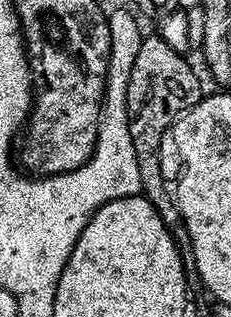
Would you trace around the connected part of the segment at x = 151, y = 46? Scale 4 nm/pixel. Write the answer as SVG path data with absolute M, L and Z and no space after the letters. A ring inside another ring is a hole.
M152 35L144 39L137 51L137 63L133 63L133 71L129 75L127 118L129 135L133 135L133 151L137 151L137 171L141 174L142 196L146 197L147 202L161 215L165 227L179 248L184 269L191 271L195 267L193 243L189 239L179 209L175 206L170 191L167 190L157 156L167 128L201 97L199 81L195 78L187 59L184 54L173 51L173 47L169 47L169 43L165 43L158 36Z

